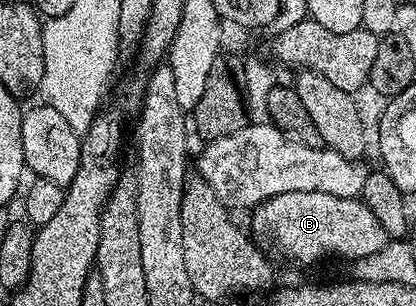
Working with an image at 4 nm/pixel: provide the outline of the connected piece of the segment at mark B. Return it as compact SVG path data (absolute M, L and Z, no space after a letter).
M282 192L267 198L251 214L252 226L258 233L268 233L282 253L304 262L322 257L324 250L347 260L374 256L374 252L385 249L390 241L378 216L360 198L330 196L326 192Z

